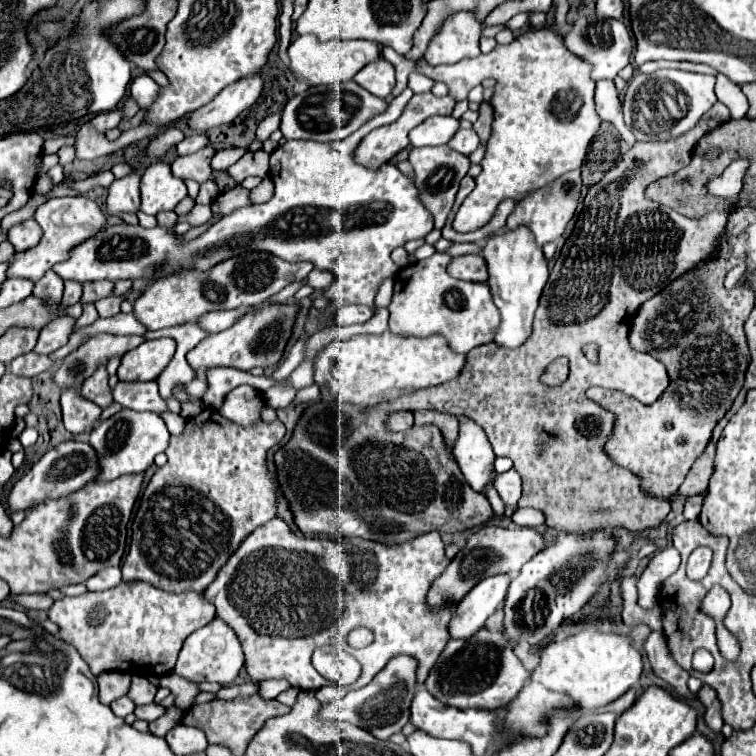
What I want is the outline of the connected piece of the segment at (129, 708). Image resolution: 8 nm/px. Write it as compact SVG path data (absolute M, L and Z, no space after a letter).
M122 696L122 698L114 700L114 702L110 704L110 708L112 708L112 712L114 712L116 716L124 718L124 716L128 716L128 714L132 714L132 712L134 712L136 704L134 704L134 702L132 702L128 696Z

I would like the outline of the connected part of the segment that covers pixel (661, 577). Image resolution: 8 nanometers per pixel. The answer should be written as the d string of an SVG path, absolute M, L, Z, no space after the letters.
M668 546L666 550L660 550L648 564L648 568L642 572L638 580L638 602L650 604L650 608L658 602L658 594L662 588L662 582L670 578L680 566L680 554L674 550L674 546Z

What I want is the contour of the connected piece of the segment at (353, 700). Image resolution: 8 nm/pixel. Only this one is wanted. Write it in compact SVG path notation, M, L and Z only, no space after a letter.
M406 654L392 658L386 664L386 670L380 670L368 686L354 690L354 692L346 692L342 698L338 698L334 702L322 704L320 718L346 720L346 722L352 722L352 724L368 730L378 740L388 740L394 732L400 732L402 726L410 720L410 702L414 700L414 694L418 690L416 668L418 668L416 658L410 658Z

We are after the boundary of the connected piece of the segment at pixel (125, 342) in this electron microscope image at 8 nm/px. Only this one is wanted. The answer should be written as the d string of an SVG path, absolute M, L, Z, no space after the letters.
M94 334L60 362L54 374L54 382L58 388L80 388L98 366L108 364L108 360L114 356L124 356L144 340L144 336Z

